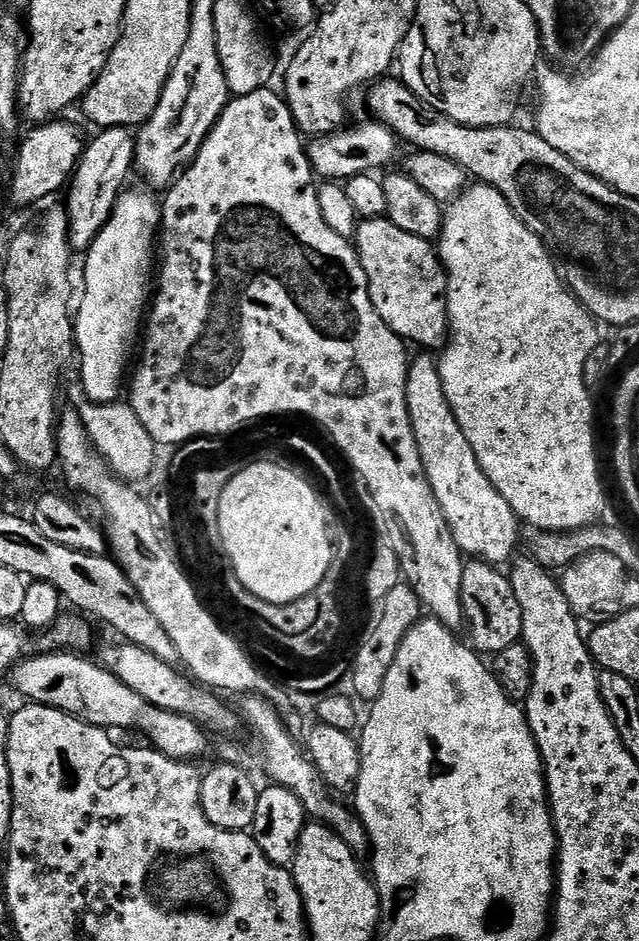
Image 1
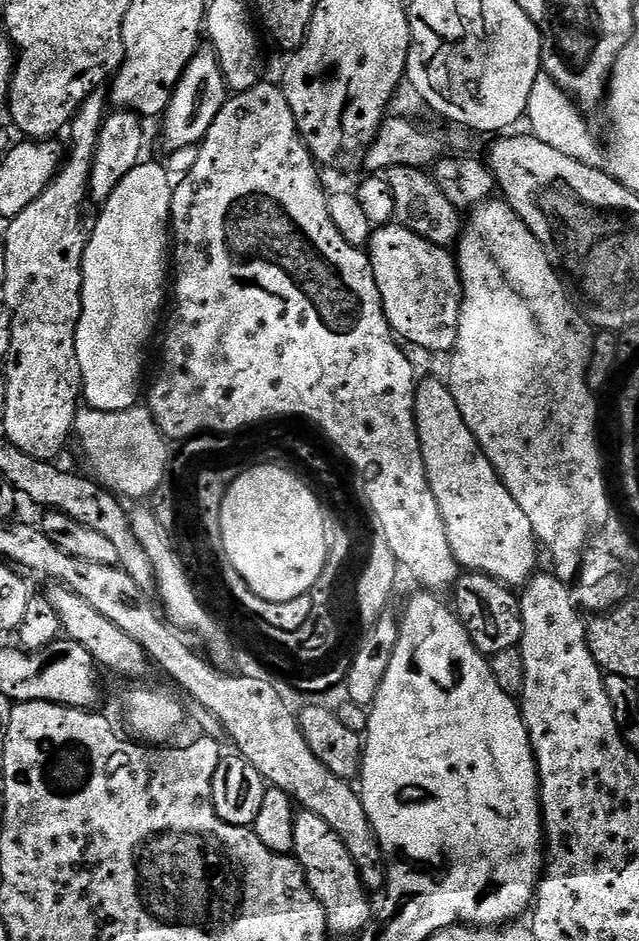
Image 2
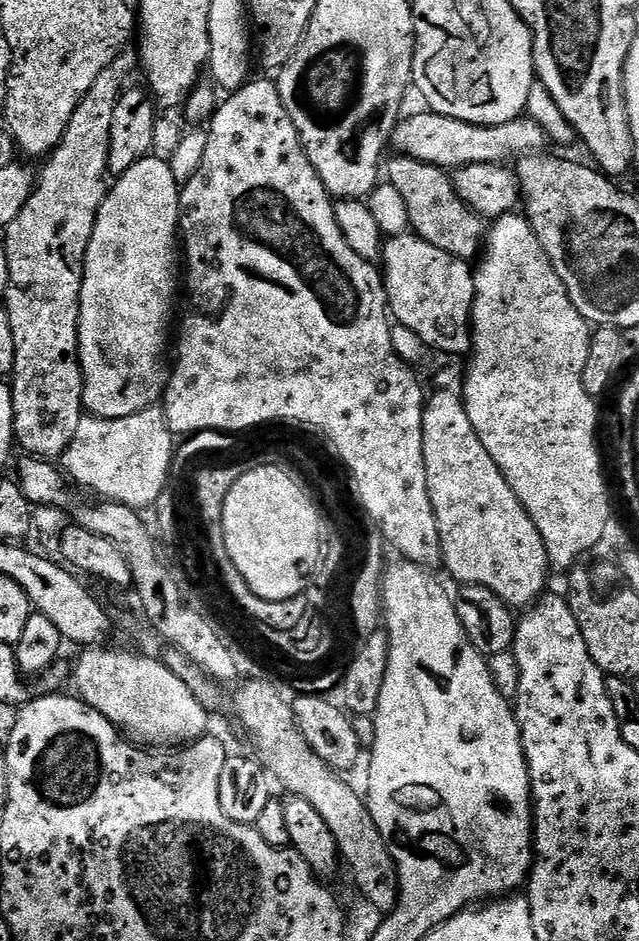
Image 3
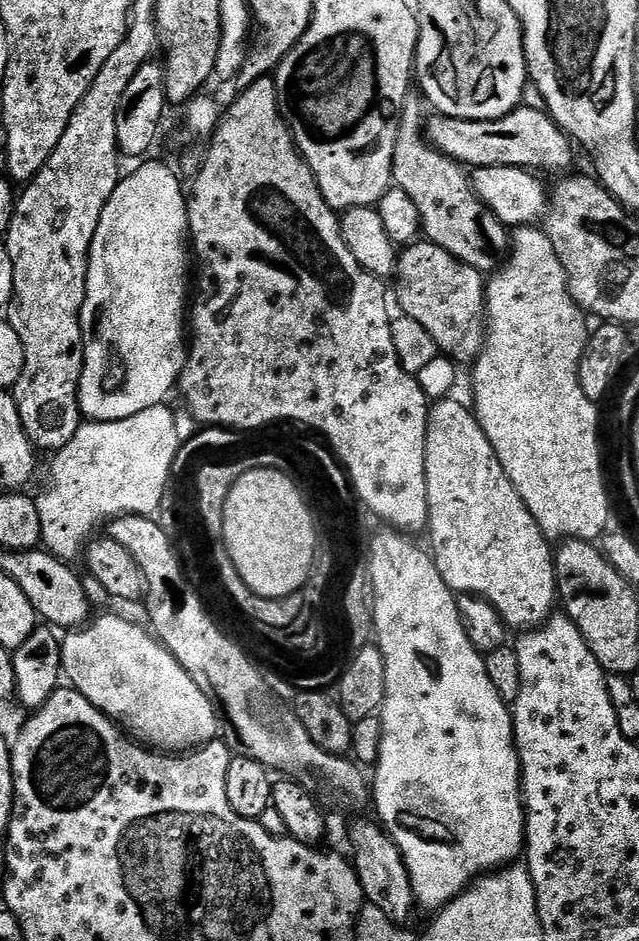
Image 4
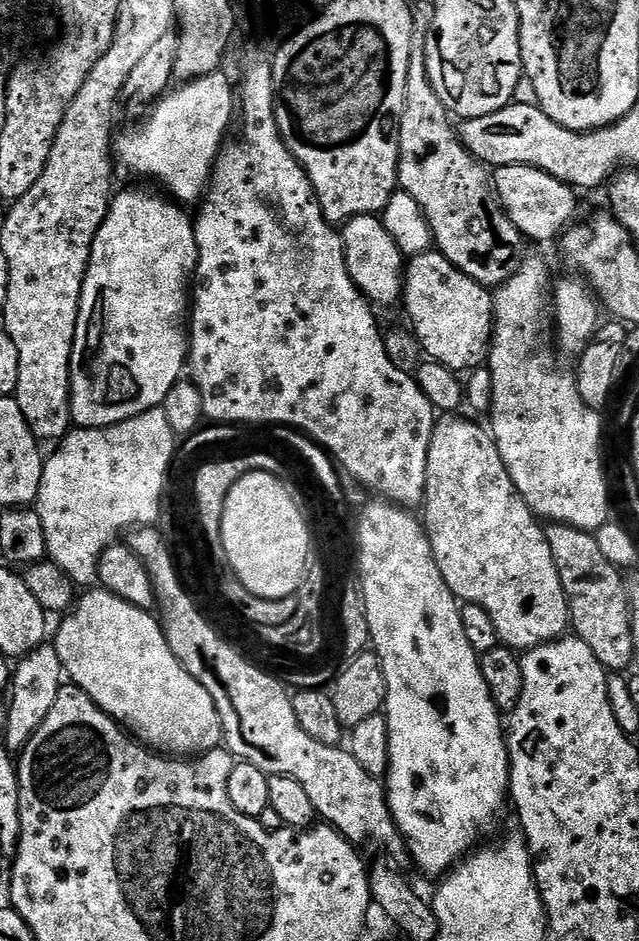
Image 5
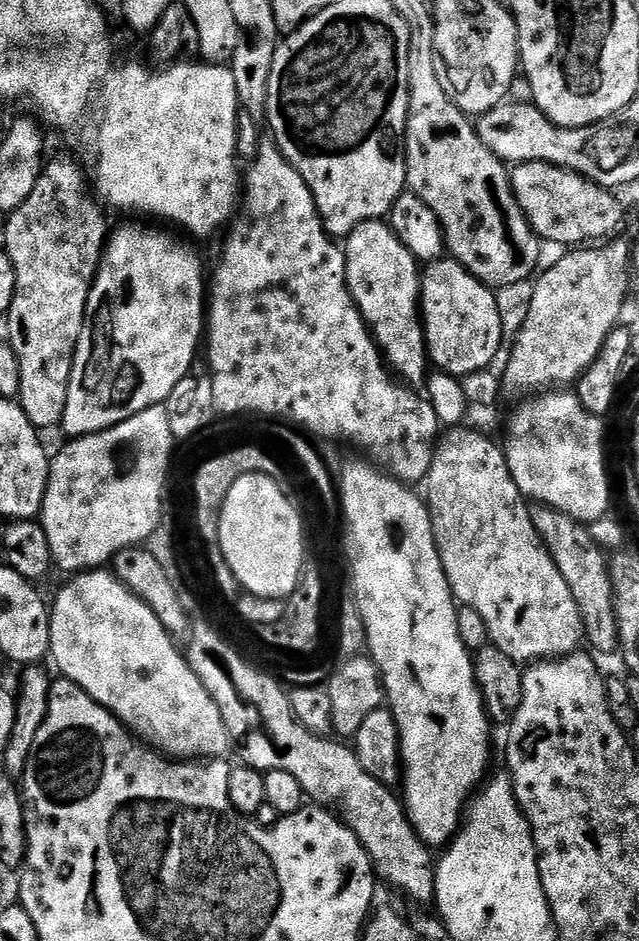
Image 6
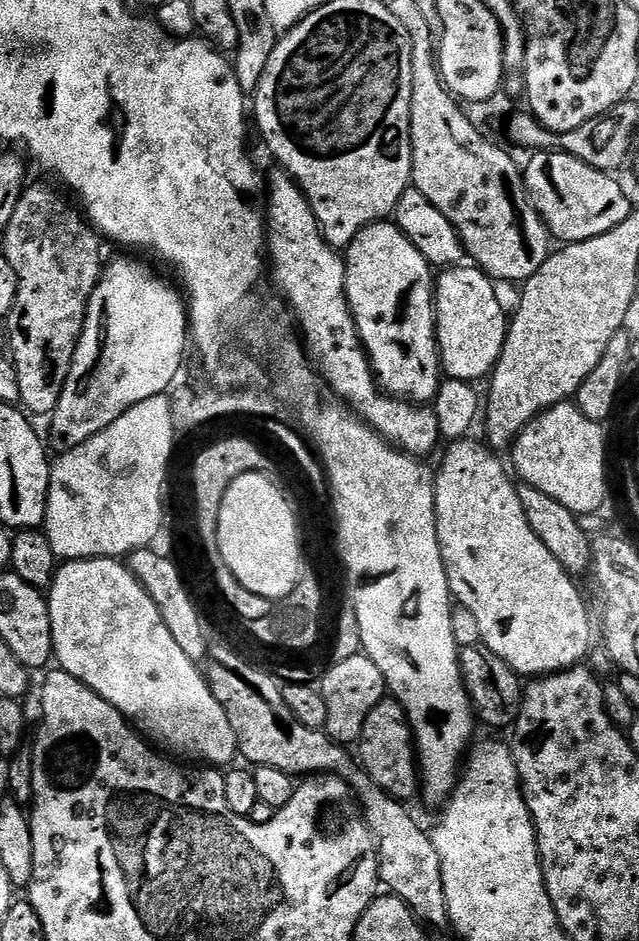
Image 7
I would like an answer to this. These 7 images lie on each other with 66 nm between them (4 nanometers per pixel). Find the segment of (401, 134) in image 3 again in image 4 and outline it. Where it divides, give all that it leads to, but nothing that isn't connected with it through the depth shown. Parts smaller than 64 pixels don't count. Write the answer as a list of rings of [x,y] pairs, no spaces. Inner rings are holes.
[[[521,106],[493,120],[463,120],[432,114],[426,120],[426,135],[439,152],[472,170],[486,166],[510,166],[564,174],[571,169],[568,167],[572,164],[573,141],[552,121],[547,111],[538,108]]]

